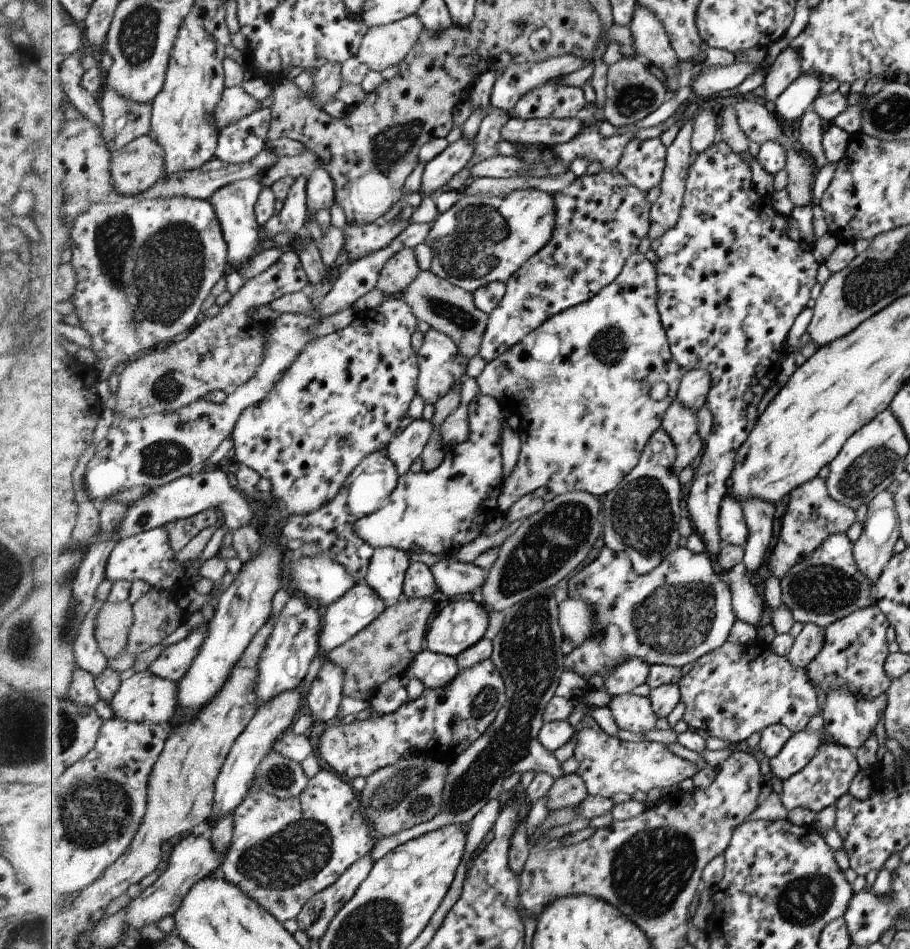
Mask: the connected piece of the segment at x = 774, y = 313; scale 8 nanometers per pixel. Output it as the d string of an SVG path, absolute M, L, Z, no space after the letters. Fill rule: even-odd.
M723 140L698 155L690 166L679 224L663 238L651 242L659 259L656 266L661 300L657 300L657 306L668 331L673 358L683 370L703 368L712 378L706 402L712 415L712 429L696 467L687 507L694 531L703 539L707 554L716 563L724 547L719 515L728 493L728 480L735 470L741 446L749 440L749 434L757 424L759 404L775 384L781 364L789 356L787 336L807 308L809 288L815 284L819 264L809 254L807 245L789 236L789 217L775 210L772 194L759 194L751 178L749 162Z

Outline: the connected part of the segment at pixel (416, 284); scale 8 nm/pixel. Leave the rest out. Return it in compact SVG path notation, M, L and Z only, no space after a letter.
M431 270L419 272L419 276L397 298L405 300L411 306L417 320L424 320L433 329L450 336L467 358L472 359L480 354L489 314L476 305L472 292L437 276Z

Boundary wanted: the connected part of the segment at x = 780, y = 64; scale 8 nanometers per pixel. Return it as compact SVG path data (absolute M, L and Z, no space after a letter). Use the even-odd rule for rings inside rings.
M793 46L785 48L773 63L769 76L766 76L764 84L766 97L764 101L774 105L782 92L785 92L785 89L789 88L789 85L801 76L802 70L799 52Z

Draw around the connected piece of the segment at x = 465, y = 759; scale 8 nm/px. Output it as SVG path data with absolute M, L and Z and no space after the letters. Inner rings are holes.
M547 588L527 600L517 602L505 610L505 626L494 640L493 662L501 670L507 686L508 702L501 708L496 722L489 727L476 743L462 752L449 766L447 784L443 790L441 812L433 820L413 826L396 835L381 837L370 853L373 864L383 860L405 843L421 838L449 824L465 824L473 819L495 798L503 793L503 782L516 778L524 772L549 772L553 778L561 778L561 763L539 740L547 705L555 698L555 690L566 668L563 654L563 628L559 621L559 606L553 595L553 588Z

